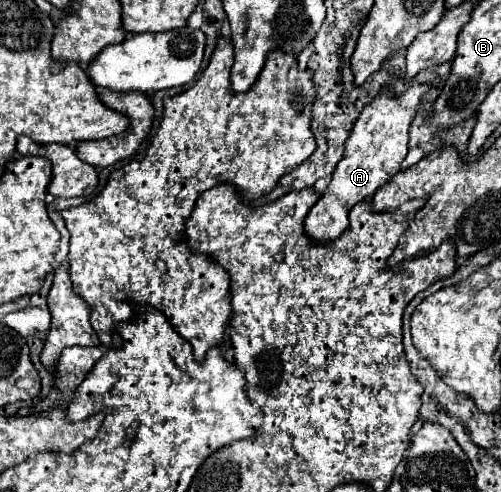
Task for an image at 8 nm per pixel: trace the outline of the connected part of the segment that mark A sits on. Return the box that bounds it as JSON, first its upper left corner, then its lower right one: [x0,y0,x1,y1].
[304,85,428,243]

